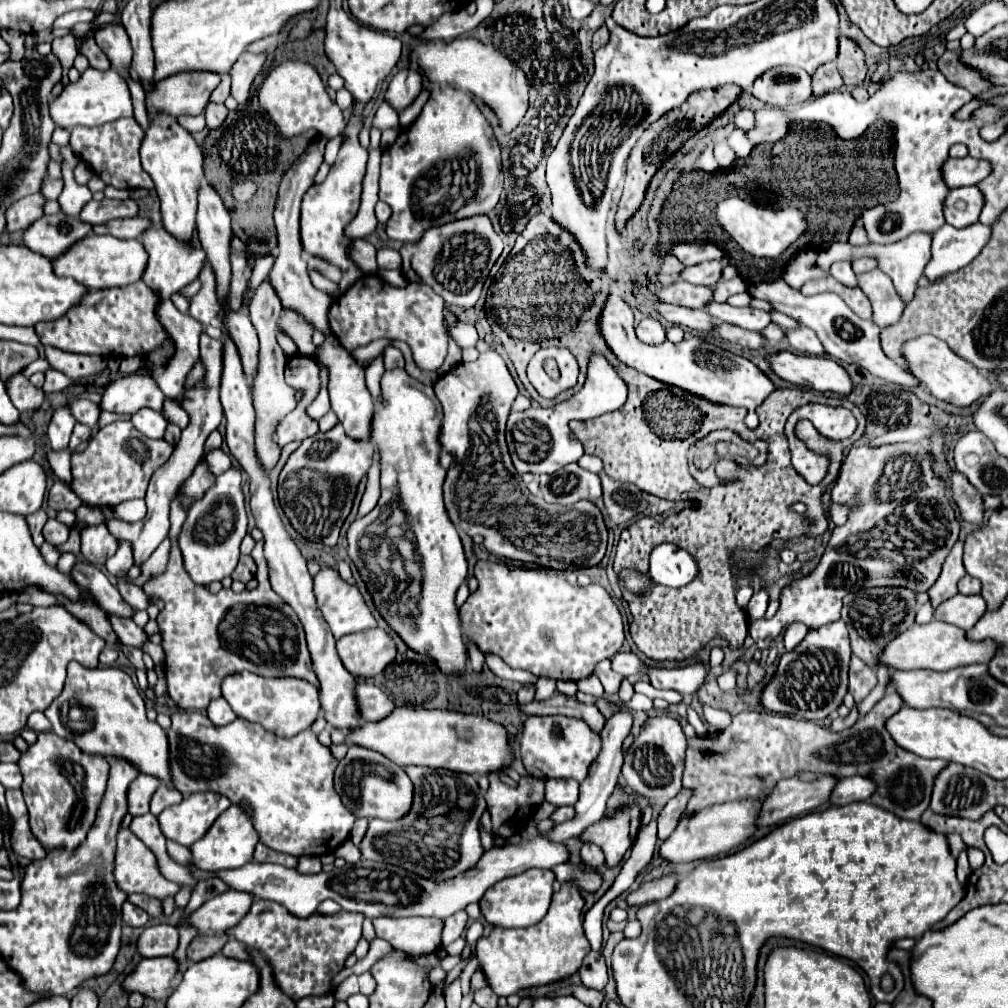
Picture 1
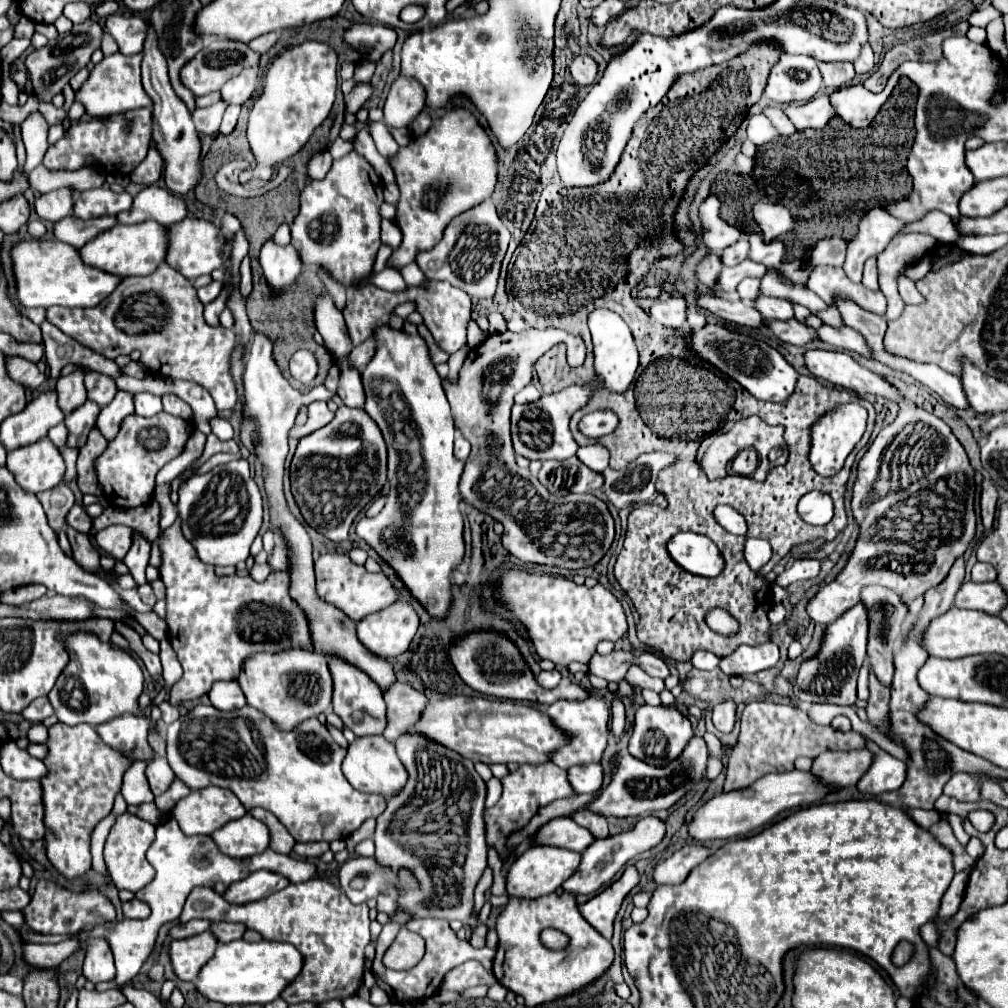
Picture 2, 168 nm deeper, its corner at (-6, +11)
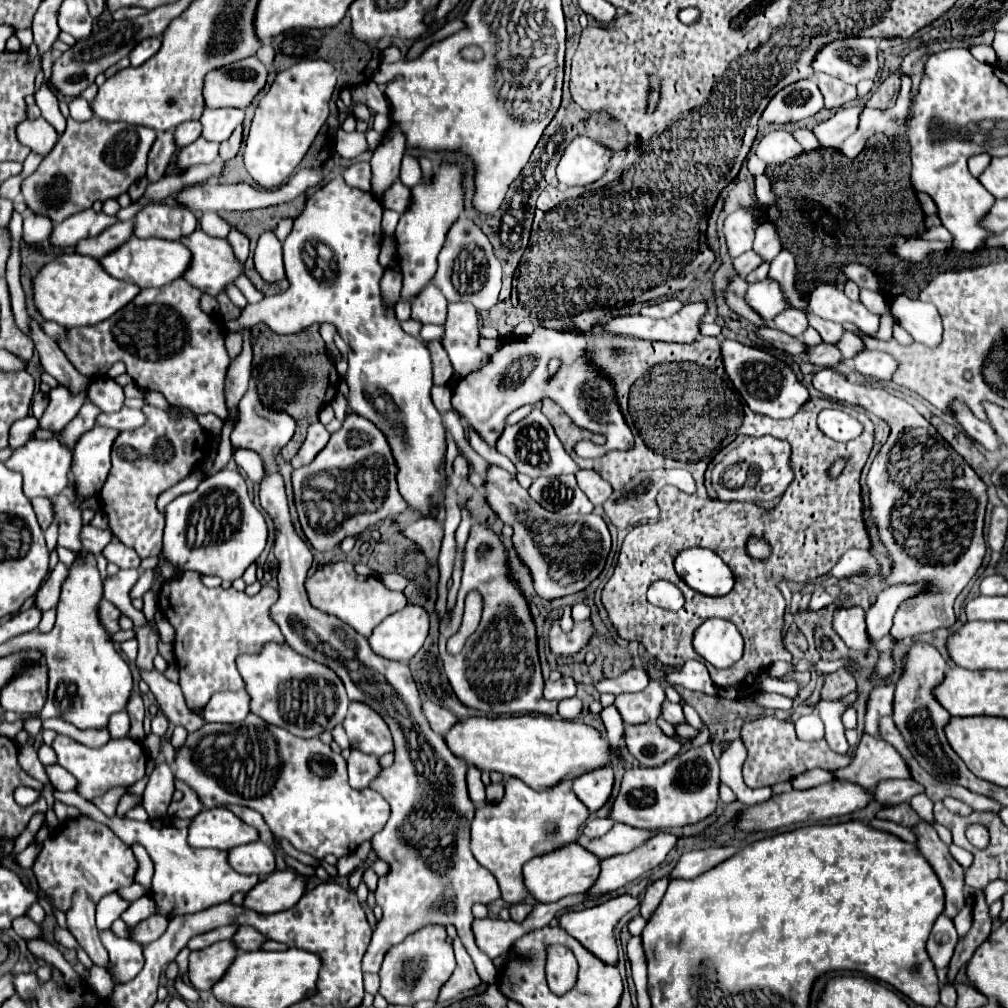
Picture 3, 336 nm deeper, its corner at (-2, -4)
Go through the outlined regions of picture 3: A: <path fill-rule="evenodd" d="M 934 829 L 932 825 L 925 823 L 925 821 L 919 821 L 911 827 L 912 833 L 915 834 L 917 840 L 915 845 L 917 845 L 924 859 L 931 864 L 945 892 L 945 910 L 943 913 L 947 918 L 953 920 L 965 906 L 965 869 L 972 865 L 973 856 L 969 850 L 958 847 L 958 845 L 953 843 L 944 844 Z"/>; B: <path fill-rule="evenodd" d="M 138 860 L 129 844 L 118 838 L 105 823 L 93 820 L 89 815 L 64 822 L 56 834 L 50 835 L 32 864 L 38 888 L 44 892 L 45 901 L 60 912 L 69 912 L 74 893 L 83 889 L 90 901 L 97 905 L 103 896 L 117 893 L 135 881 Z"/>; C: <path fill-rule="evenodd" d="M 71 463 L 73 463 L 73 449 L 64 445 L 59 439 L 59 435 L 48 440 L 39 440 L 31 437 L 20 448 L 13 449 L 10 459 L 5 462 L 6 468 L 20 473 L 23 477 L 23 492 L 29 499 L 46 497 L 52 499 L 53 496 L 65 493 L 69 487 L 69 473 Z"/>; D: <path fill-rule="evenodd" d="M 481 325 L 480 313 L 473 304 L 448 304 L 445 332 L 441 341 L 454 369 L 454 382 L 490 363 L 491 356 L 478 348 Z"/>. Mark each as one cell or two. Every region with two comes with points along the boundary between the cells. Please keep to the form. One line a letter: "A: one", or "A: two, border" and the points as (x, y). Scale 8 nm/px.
A: two, border (948, 845), (949, 853), (964, 869)
B: one
C: one
D: one

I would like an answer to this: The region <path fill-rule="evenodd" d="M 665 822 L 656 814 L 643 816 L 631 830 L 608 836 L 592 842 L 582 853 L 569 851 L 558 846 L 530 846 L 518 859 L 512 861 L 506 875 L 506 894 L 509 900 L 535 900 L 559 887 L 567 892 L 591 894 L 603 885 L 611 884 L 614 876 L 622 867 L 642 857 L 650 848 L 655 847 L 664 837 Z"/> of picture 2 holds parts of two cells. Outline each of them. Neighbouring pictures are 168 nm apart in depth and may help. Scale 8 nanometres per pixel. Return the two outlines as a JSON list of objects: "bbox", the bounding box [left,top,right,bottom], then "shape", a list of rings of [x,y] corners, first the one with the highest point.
[{"bbox":[562,814,666,894],"shape":[[[656,814],[643,816],[631,830],[608,836],[592,842],[587,849],[582,851],[581,860],[573,875],[564,881],[562,887],[567,892],[591,894],[603,885],[611,884],[614,876],[622,867],[642,857],[650,848],[655,847],[664,837],[666,831],[665,822]]]},{"bbox":[506,846,581,900],"shape":[[[530,846],[518,859],[512,861],[506,875],[506,894],[509,900],[535,900],[555,893],[570,878],[581,860],[581,854],[558,846]]]}]

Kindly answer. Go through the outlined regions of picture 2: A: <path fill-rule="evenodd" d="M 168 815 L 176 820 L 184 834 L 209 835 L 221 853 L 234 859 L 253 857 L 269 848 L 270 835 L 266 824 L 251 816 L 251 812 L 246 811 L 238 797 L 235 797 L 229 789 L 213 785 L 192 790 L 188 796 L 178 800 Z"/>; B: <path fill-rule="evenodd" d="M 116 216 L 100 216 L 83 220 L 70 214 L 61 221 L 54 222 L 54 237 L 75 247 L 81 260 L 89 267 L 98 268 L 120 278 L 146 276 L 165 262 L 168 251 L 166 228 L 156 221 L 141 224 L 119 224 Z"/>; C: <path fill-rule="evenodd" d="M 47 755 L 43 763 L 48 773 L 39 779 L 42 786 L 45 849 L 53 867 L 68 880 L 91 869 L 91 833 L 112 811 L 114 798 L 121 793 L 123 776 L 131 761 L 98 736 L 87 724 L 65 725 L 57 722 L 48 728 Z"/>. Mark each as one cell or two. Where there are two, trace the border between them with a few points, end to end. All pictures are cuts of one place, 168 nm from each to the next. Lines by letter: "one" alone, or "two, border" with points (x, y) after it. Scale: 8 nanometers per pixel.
A: two, border (247, 813), (236, 819), (228, 820), (210, 835)
B: two, border (118, 224), (116, 223), (109, 228), (101, 230), (77, 249)
C: one

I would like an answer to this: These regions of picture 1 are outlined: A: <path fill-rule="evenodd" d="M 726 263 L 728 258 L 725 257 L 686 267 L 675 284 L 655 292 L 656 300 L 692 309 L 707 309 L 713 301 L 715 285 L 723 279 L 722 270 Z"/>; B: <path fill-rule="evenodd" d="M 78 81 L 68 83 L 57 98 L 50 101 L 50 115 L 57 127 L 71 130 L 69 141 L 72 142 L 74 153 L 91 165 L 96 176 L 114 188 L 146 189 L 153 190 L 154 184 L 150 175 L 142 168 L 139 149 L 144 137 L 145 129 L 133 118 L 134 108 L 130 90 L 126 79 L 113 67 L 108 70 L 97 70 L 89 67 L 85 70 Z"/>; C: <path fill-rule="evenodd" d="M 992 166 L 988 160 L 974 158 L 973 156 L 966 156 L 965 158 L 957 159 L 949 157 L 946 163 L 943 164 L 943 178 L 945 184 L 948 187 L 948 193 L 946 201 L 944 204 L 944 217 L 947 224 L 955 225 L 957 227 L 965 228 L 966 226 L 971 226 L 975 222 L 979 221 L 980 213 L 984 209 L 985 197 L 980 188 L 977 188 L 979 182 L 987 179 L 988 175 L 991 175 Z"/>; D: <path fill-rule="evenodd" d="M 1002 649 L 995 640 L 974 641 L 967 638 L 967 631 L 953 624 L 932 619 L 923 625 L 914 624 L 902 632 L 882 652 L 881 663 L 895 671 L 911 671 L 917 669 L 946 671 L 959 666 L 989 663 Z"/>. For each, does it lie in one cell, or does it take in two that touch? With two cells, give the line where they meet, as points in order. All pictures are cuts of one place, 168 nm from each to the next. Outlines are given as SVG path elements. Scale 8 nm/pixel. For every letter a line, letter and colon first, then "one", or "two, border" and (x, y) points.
A: two, border (679, 279), (696, 283), (713, 287)
B: two, border (132, 117), (123, 116), (94, 127), (78, 124), (70, 129)
C: two, border (976, 185), (962, 186), (948, 189)
D: one

